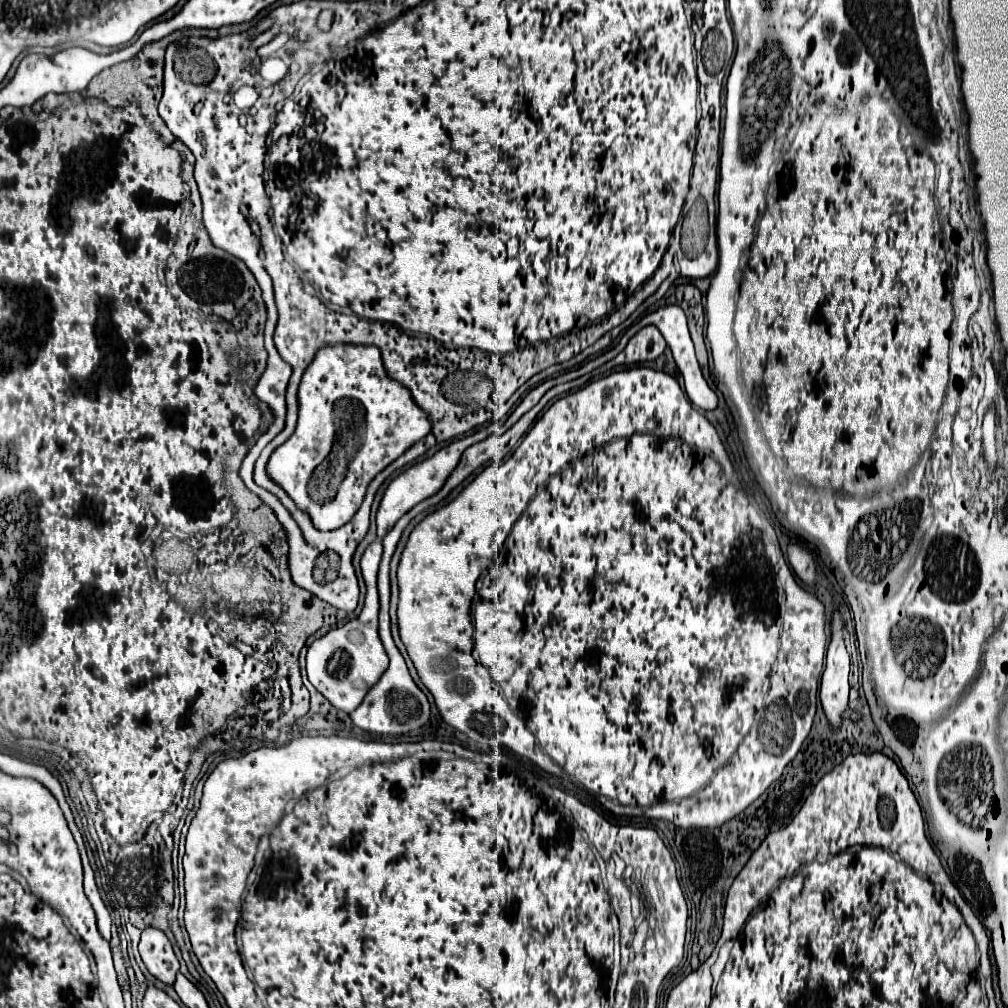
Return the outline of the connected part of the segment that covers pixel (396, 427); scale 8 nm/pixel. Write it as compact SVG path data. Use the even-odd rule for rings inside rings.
M335 346L319 350L299 386L299 422L295 434L279 446L269 460L269 476L277 480L295 500L297 508L305 510L319 530L333 530L353 518L369 482L395 458L399 458L413 442L429 434L429 420L423 410L411 400L411 394L391 378L387 378L381 362L381 352L375 346ZM339 462L349 462L343 482L331 500L323 500L323 488L329 488L329 472L339 472Z

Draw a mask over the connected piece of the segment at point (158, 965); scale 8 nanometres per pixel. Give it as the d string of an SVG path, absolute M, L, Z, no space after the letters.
M145 928L138 949L139 952L141 952L141 958L143 958L145 966L147 966L147 970L149 970L155 978L159 978L159 980L165 982L165 984L173 984L173 982L175 982L175 974L179 972L179 960L177 960L175 952L173 952L173 946L171 946L169 938L167 938L159 928Z

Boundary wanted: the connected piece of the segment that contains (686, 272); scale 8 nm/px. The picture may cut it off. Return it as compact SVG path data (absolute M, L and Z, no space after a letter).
M711 224L711 232L709 232L709 240L705 246L705 252L693 260L685 258L681 260L681 276L683 278L691 278L691 280L699 280L699 278L707 278L715 272L718 264L718 247L715 233L715 226Z

